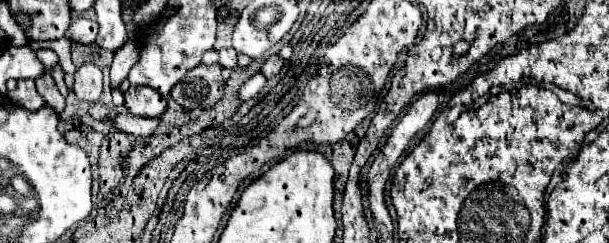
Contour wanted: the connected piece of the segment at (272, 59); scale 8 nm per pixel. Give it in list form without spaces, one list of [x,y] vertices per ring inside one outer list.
[[[275,54],[275,56],[269,56],[267,60],[265,60],[265,64],[263,64],[263,68],[261,68],[261,72],[267,76],[267,78],[273,78],[281,68],[283,68],[283,64],[285,64],[285,60],[279,56],[279,54]]]

